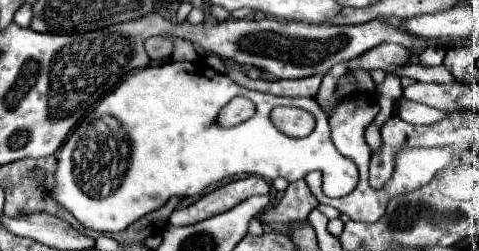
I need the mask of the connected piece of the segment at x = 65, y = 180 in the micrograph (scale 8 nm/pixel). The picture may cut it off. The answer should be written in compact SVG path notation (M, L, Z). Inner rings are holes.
M165 63L165 65L159 65L159 67L145 67L145 69L139 69L139 71L133 71L115 91L111 91L83 121L81 125L73 131L73 135L65 141L65 145L55 153L57 159L59 159L59 165L57 165L57 173L55 173L55 187L51 191L51 197L57 199L57 203L61 203L67 211L73 213L73 217L85 227L85 229L93 229L93 231L101 231L101 233L115 233L115 231L123 231L125 227L129 227L131 223L135 223L137 219L141 219L143 215L147 215L149 211L155 211L159 207L163 207L167 203L169 197L193 197L193 195L199 195L203 193L205 187L217 183L217 181L223 181L227 177L235 177L235 175L259 175L267 181L273 181L275 177L285 177L287 181L297 181L297 179L303 179L309 171L321 171L323 173L323 191L327 193L327 197L345 197L351 193L351 189L357 185L357 167L355 163L351 163L349 159L345 159L343 155L339 155L339 151L335 149L333 141L331 141L331 133L329 133L329 123L327 123L327 115L323 113L323 109L319 107L319 103L313 99L313 97L275 97L275 95L267 95L267 93L259 93L259 91L249 91L237 83L233 83L227 75L223 73L215 73L215 77L205 77L201 73L197 73L197 67L195 63ZM237 95L243 95L247 99L251 99L257 107L255 115L251 119L247 119L245 123L239 123L237 127L229 127L229 129L221 129L217 123L215 123L215 117L219 113L219 109L223 105L227 105L233 97ZM277 105L291 105L291 107L301 107L305 111L309 111L313 117L315 117L315 129L311 135L307 135L305 139L295 139L295 137L289 137L285 133L281 133L273 123L271 123L271 109L277 107Z

